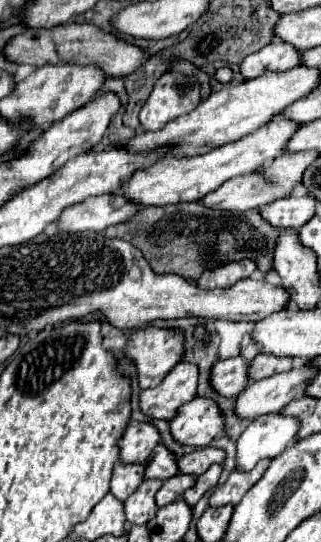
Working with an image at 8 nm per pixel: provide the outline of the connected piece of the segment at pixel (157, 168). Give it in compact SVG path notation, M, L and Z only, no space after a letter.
M284 118L270 120L270 124L264 124L256 132L252 132L236 142L214 148L208 154L194 156L194 158L168 156L166 160L146 164L146 168L136 170L130 176L130 180L122 182L122 186L114 194L126 196L126 200L130 198L130 202L134 202L136 206L166 206L166 204L178 204L178 202L196 202L198 198L216 190L222 182L238 176L236 168L242 174L250 174L250 172L262 168L264 164L268 164L270 160L278 158L284 152L286 142L290 140L290 136L296 130L298 130L296 122L290 122Z

